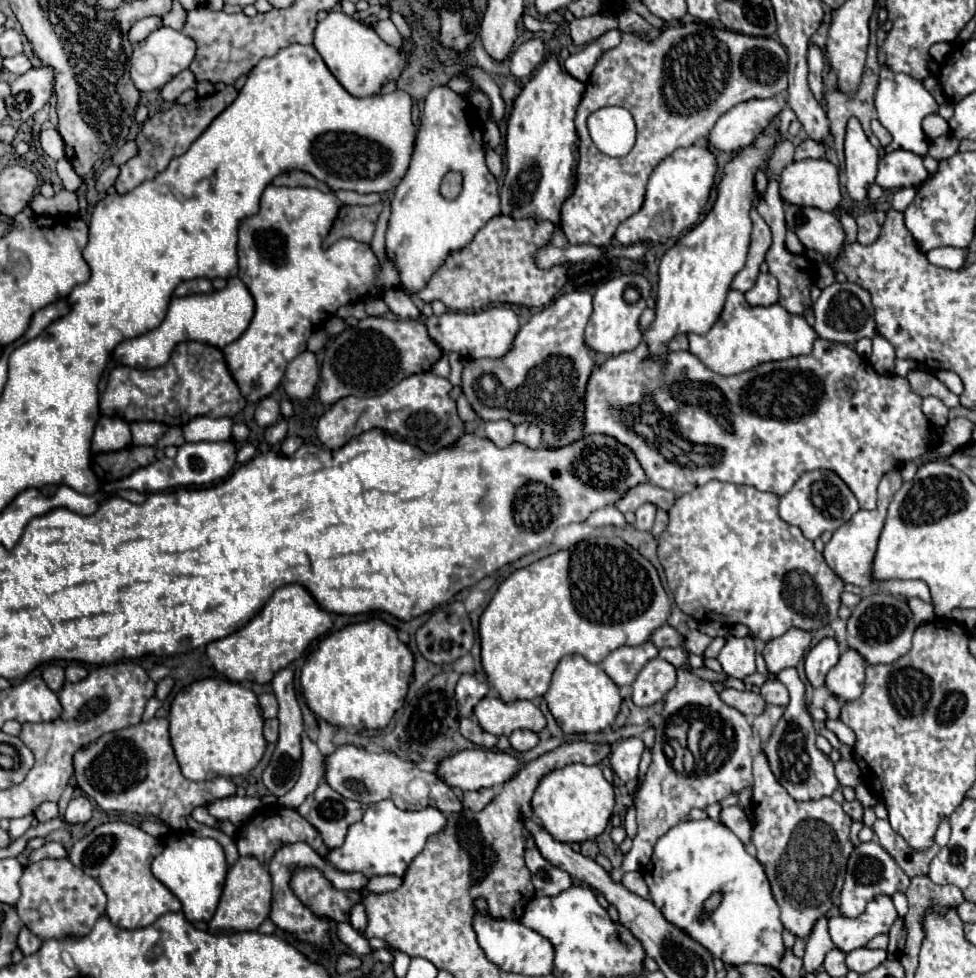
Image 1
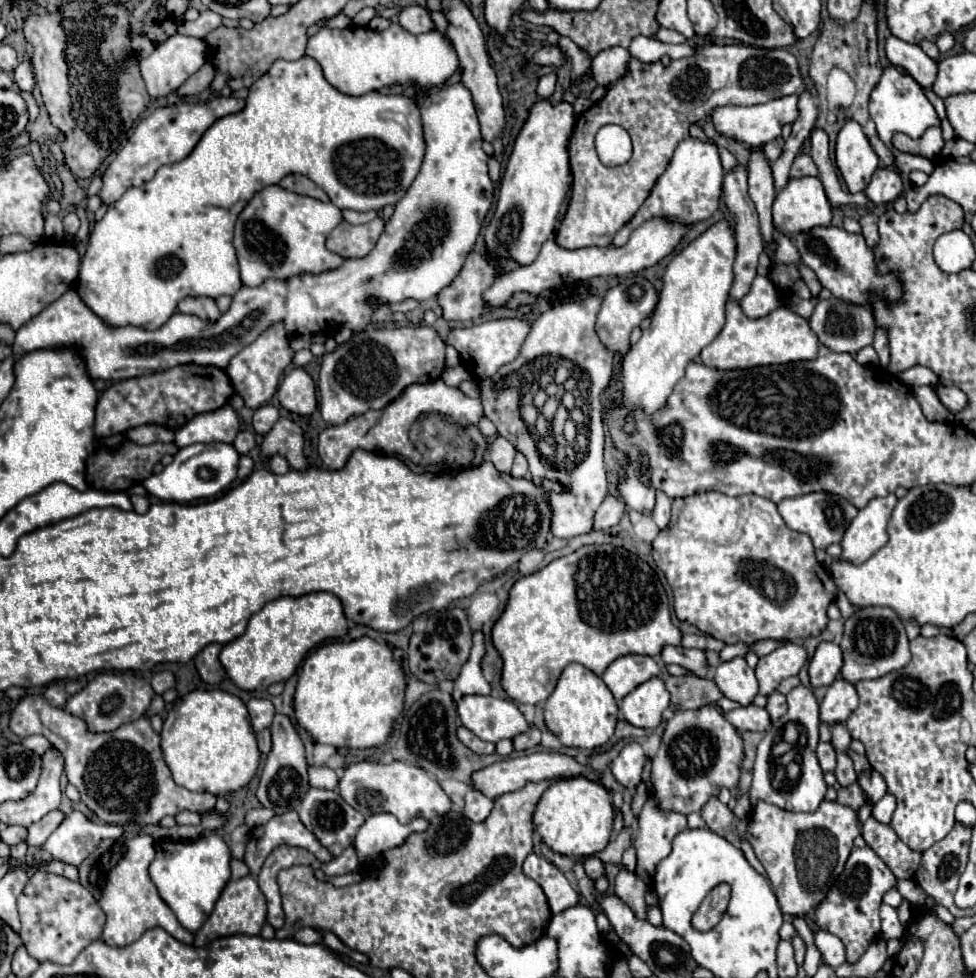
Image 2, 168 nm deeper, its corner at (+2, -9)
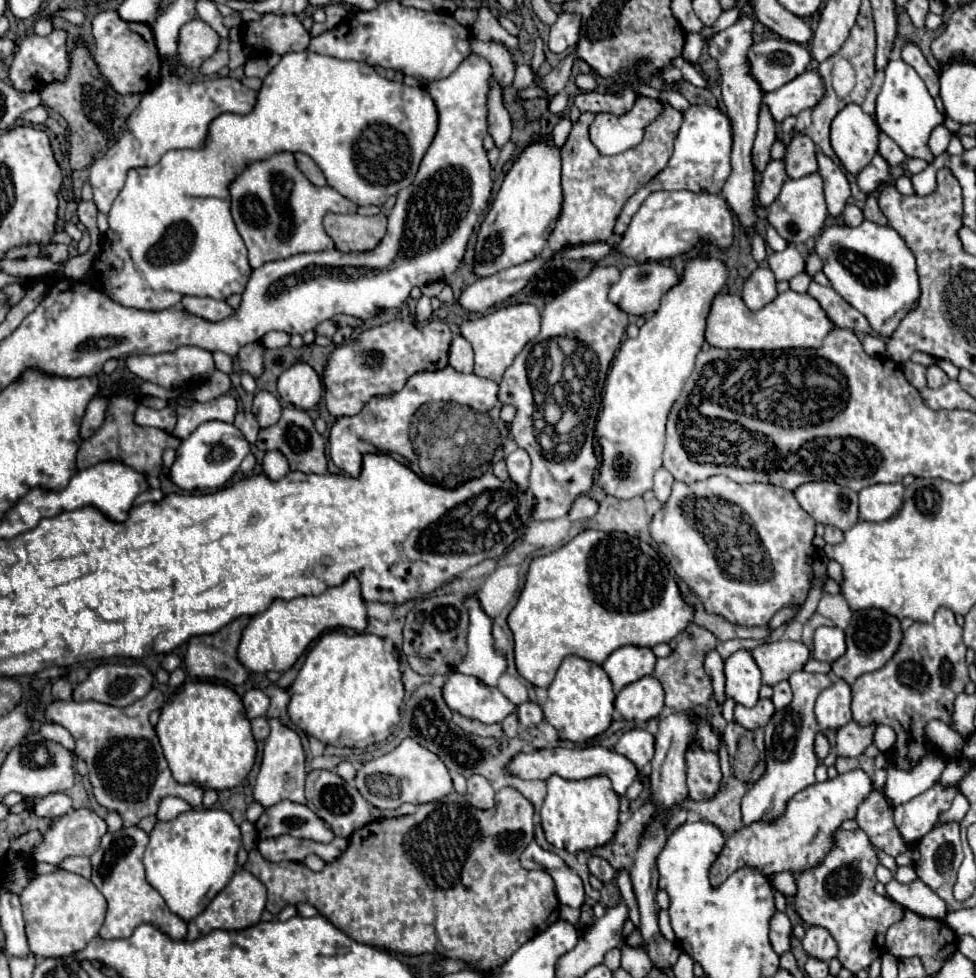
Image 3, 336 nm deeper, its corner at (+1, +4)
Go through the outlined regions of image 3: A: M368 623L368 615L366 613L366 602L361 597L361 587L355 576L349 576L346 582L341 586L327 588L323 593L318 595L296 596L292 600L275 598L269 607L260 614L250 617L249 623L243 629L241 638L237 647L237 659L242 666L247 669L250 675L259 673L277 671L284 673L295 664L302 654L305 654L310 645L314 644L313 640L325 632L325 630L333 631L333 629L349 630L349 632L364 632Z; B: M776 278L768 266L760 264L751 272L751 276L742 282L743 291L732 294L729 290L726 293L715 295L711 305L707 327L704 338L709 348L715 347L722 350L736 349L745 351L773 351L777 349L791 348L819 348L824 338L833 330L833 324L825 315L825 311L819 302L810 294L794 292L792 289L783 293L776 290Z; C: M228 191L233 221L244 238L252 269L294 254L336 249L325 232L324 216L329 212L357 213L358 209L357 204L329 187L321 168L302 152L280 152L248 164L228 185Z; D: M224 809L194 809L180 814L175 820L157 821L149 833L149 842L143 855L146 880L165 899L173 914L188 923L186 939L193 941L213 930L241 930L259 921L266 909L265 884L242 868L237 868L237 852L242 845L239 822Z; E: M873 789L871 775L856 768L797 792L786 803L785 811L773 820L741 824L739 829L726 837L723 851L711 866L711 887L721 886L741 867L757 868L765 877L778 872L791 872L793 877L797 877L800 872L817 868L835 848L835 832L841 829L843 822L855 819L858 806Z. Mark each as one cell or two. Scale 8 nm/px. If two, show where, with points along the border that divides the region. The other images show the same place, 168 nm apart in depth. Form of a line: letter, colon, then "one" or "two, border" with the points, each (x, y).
A: one
B: two, border (740, 292), (744, 303), (753, 310), (759, 309), (778, 293)
C: two, border (294, 154), (296, 167), (308, 179), (316, 185), (328, 185)
D: two, border (237, 868), (226, 885), (197, 915), (187, 922)
E: one

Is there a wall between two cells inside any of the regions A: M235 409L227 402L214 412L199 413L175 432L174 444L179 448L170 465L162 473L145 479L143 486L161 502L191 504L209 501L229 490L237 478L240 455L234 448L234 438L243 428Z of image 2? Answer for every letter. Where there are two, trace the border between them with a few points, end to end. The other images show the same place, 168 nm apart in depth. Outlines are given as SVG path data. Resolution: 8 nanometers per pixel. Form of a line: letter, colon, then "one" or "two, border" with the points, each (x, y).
A: two, border (232, 444), (229, 442), (194, 442), (179, 449)

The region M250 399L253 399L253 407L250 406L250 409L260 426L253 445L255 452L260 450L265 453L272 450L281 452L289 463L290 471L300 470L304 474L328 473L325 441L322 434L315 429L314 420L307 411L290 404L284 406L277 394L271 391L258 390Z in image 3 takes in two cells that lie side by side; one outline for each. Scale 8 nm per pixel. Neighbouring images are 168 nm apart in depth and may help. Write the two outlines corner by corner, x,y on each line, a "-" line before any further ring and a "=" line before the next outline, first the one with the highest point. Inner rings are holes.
258,390
250,399
253,399
253,407
250,406
250,409
260,428
267,428
278,422
284,404
277,394
271,393
271,391
=
290,404
283,406
281,417
276,424
259,429
256,442
253,445
255,452
260,450
265,453
272,450
281,452
289,463
290,471
300,470
304,474
328,473
325,441
322,434
319,434
315,429
314,420
307,413
307,411

